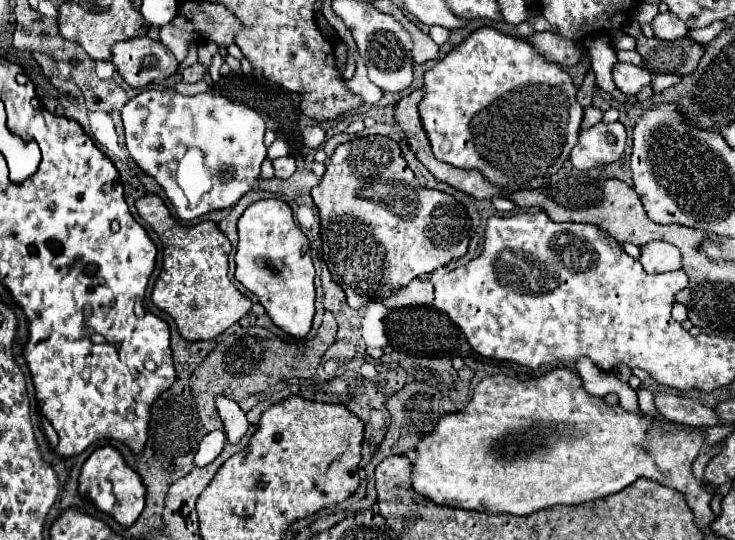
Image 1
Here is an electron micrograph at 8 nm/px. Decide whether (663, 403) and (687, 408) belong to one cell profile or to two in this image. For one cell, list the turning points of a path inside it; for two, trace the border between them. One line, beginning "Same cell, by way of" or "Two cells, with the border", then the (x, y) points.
Same cell, by way of (677, 403)

